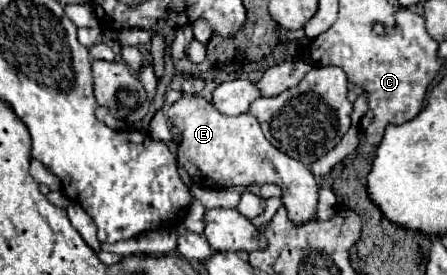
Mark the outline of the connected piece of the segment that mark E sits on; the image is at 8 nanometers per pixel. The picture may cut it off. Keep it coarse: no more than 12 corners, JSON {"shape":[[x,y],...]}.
{"shape":[[185,93],[167,111],[177,163],[205,187],[279,185],[293,223],[315,215],[307,165],[249,113]]}

